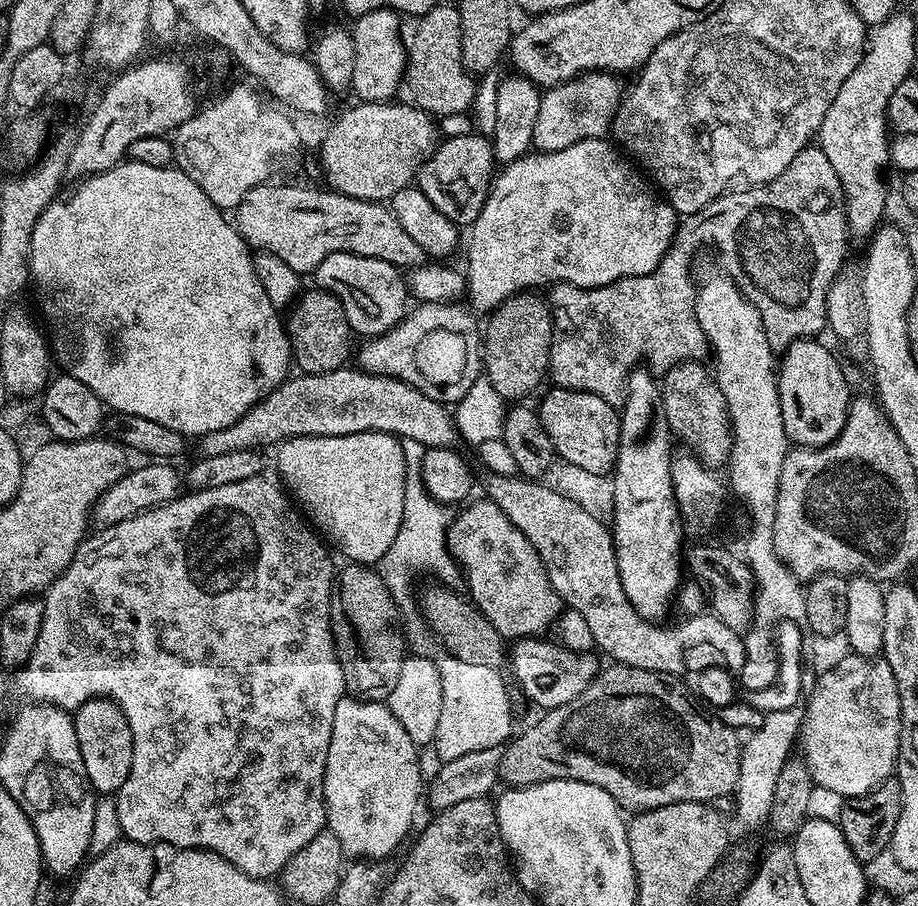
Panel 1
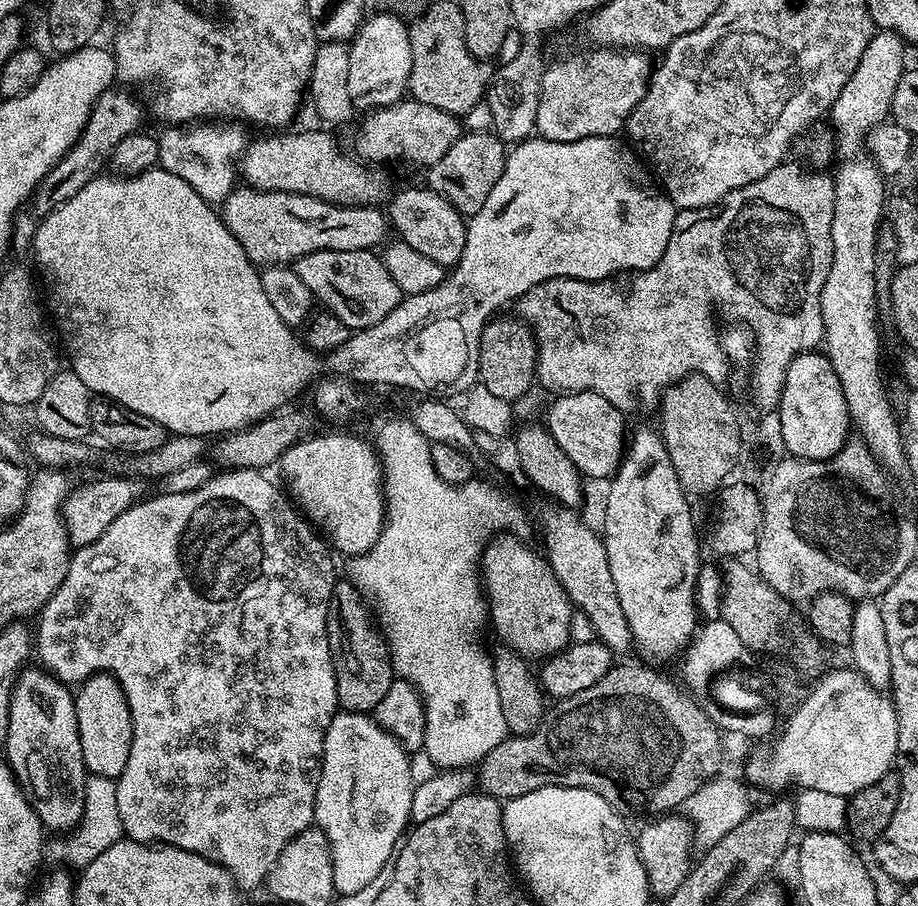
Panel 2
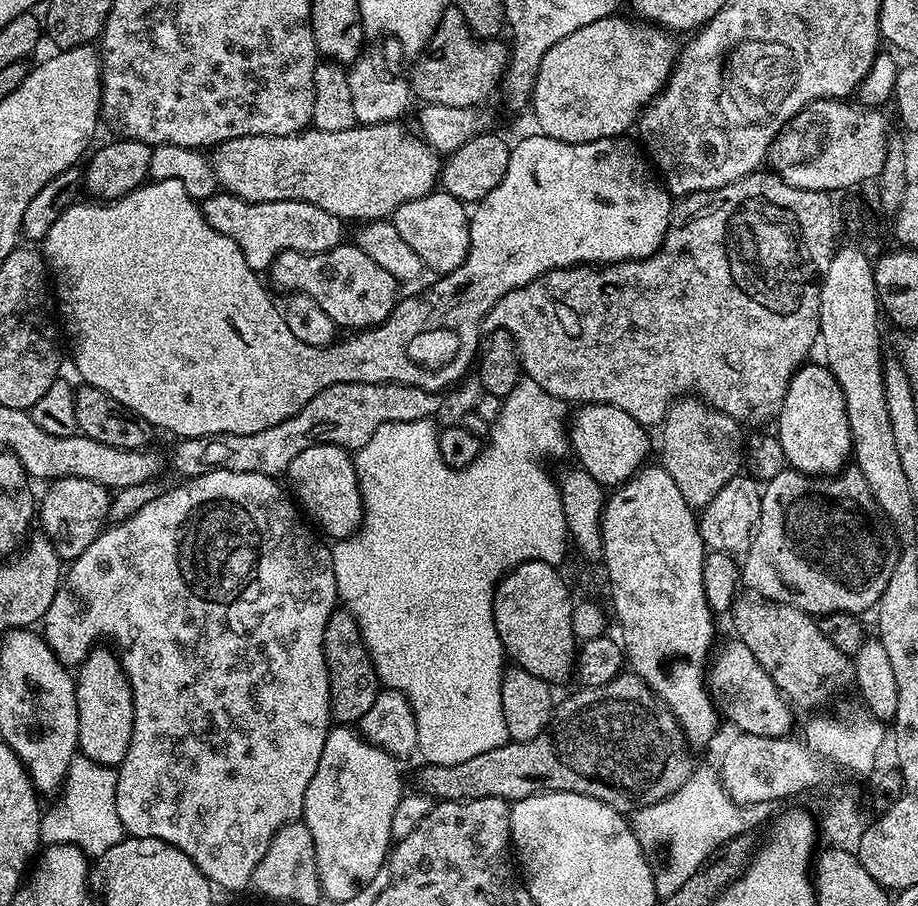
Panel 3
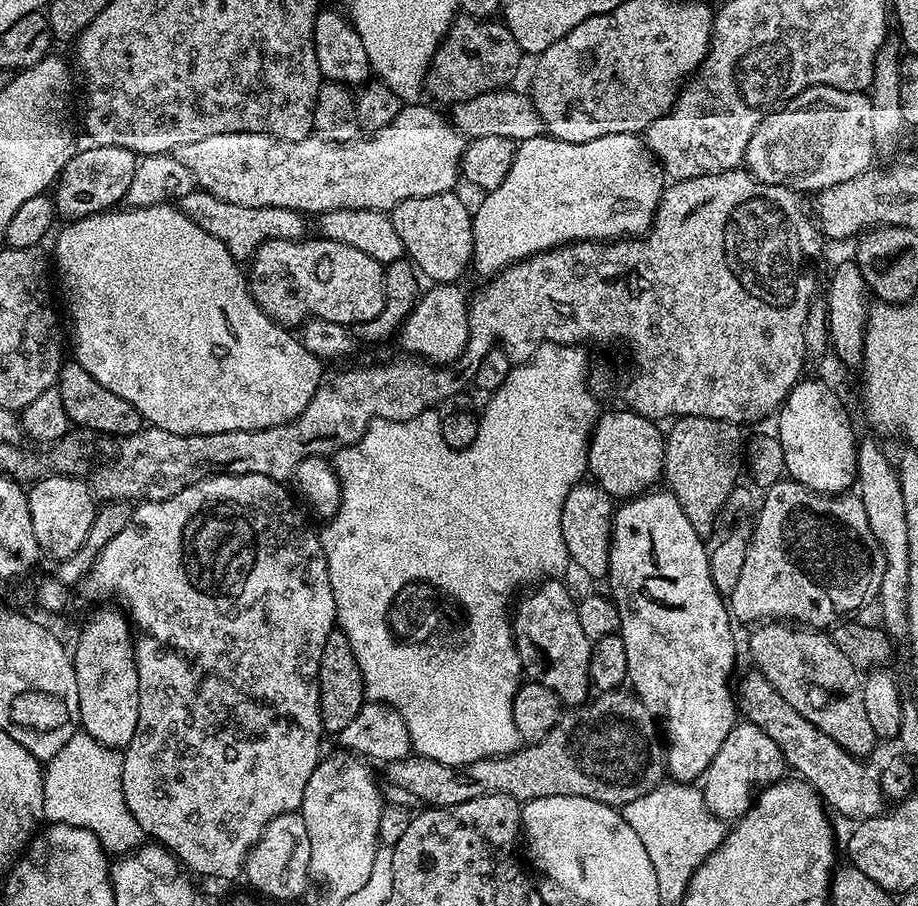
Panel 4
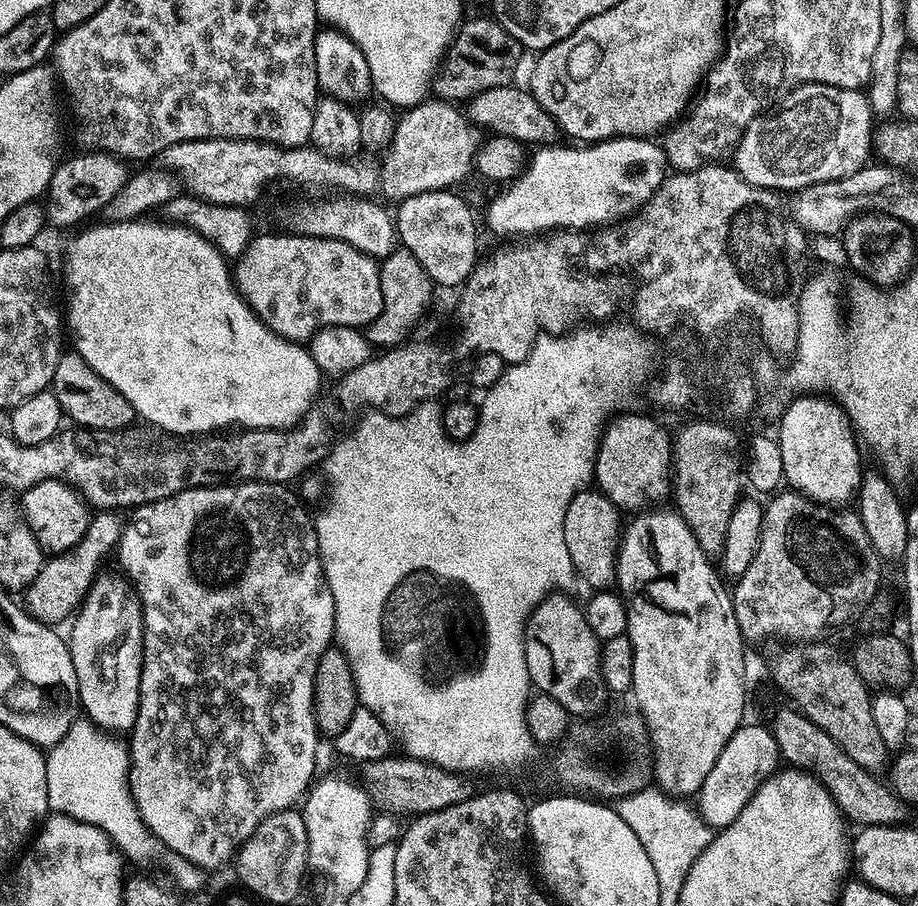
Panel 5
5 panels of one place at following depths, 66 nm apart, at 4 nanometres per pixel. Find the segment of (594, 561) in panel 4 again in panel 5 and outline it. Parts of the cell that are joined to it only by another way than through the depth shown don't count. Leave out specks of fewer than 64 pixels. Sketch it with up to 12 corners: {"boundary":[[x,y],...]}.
{"boundary":[[599,490],[566,506],[566,550],[592,590],[617,583],[621,509]]}

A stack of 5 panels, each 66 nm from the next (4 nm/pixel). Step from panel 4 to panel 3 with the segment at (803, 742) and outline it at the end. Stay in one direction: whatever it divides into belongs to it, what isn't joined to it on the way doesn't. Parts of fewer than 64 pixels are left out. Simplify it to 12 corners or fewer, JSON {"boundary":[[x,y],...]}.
{"boundary":[[746,642],[717,649],[706,683],[737,733],[785,738],[793,705]]}

